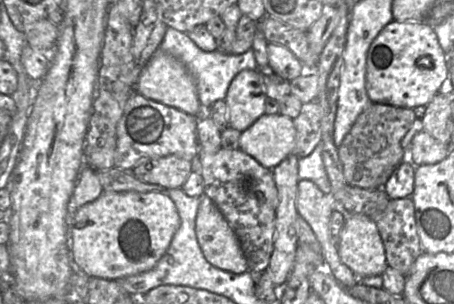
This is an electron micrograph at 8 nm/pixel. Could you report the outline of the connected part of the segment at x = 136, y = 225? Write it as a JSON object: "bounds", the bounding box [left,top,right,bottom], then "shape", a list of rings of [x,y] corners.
{"bounds":[71,192,180,280],"shape":[[[103,192],[75,214],[71,229],[74,262],[91,278],[118,280],[151,270],[165,254],[180,226],[172,199],[159,192]]]}

